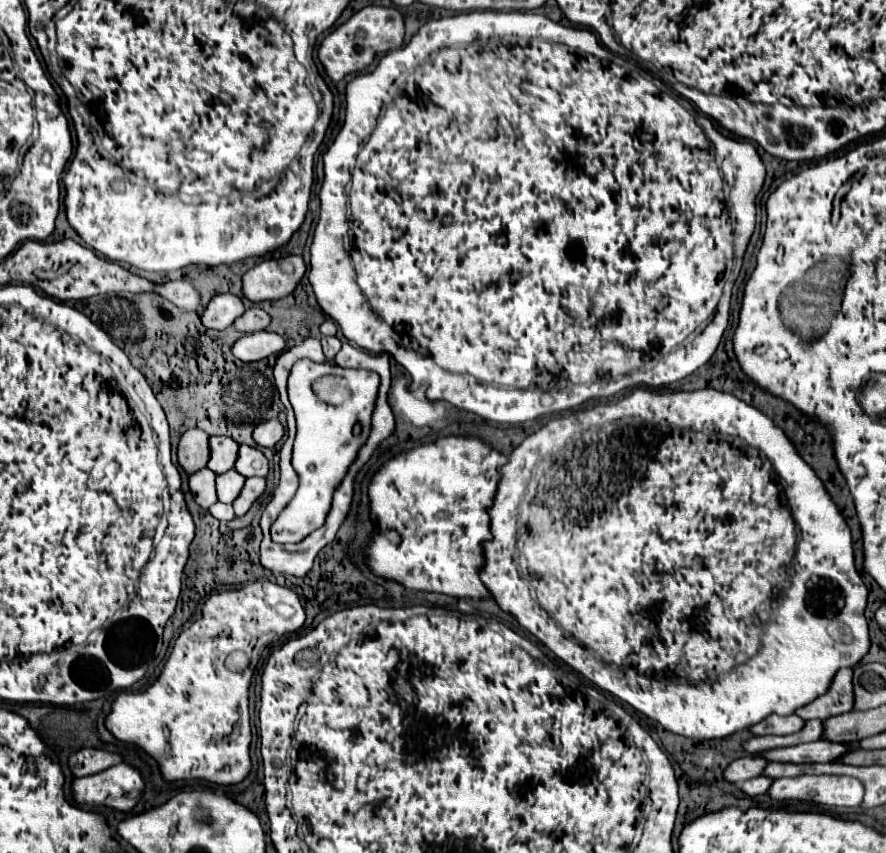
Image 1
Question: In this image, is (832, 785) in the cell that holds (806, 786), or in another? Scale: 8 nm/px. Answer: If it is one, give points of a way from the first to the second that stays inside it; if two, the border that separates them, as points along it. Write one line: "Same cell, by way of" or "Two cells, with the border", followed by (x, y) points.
Same cell, by way of (819, 786)

